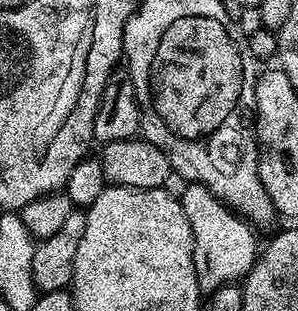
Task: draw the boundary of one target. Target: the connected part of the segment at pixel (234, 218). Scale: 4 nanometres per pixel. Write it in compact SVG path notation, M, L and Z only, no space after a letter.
M189 183L180 203L187 215L187 223L191 223L195 275L202 294L212 295L219 287L232 285L244 279L257 262L258 230L202 185Z

